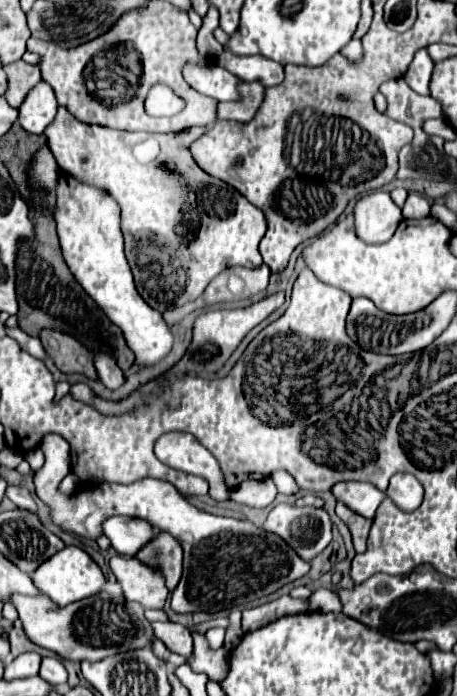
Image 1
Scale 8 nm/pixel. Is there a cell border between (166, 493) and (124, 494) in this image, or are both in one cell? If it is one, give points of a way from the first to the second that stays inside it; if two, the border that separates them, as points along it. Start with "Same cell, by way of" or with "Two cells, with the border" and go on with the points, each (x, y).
Same cell, by way of (145, 491)

